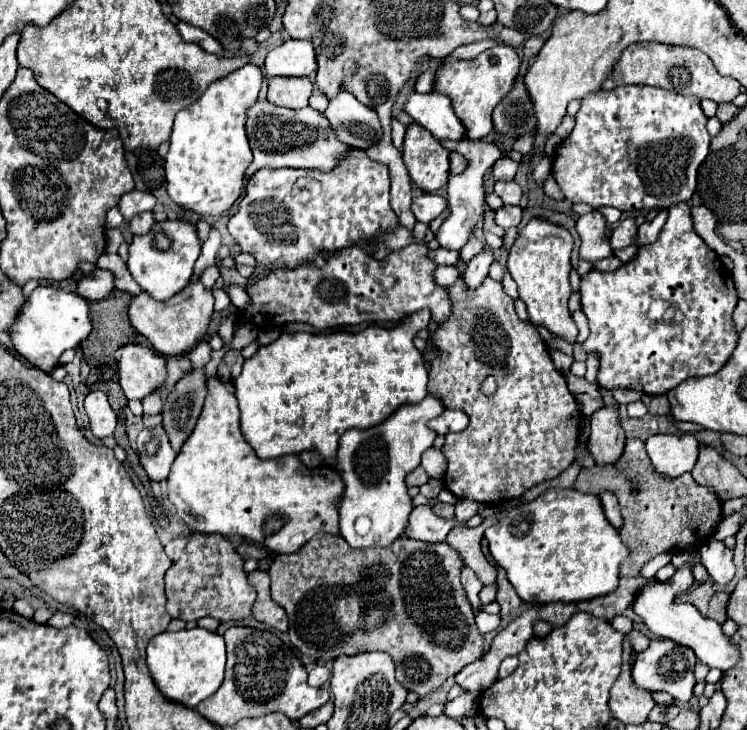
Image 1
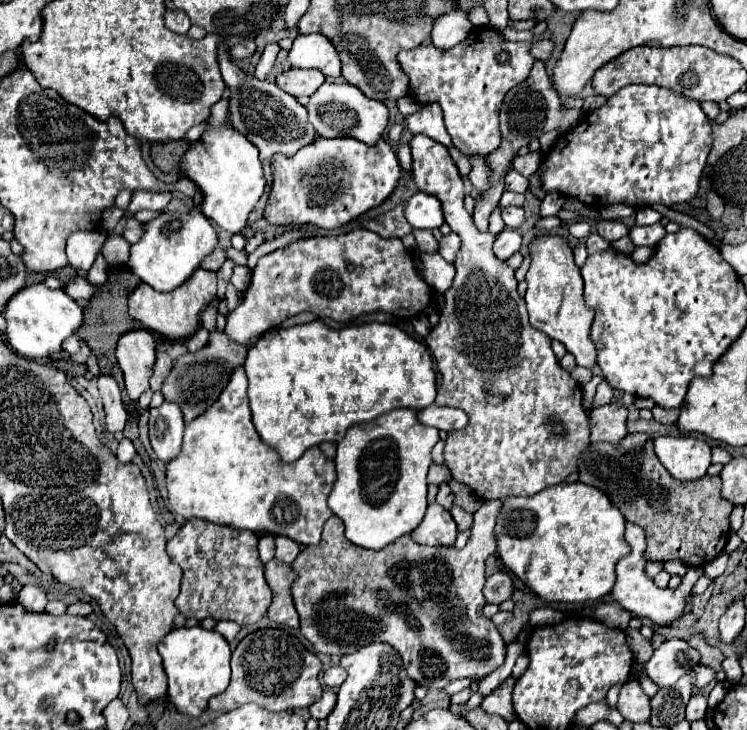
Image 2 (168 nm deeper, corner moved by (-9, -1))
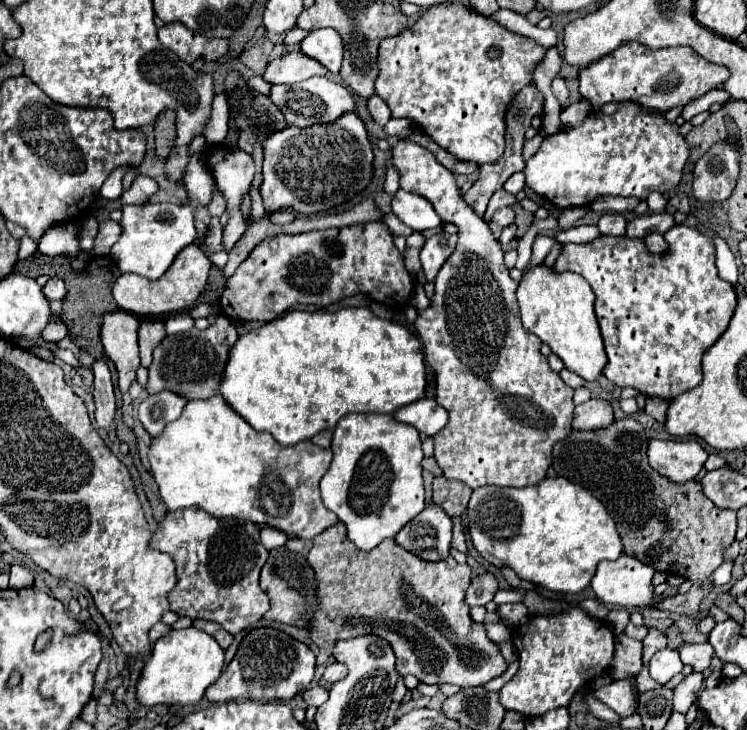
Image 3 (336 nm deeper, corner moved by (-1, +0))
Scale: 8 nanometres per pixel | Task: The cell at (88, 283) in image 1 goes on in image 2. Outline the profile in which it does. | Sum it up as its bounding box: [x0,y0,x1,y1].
[65,277,95,305]

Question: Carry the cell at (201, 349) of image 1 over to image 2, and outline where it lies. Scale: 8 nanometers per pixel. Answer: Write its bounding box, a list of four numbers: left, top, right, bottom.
[185,327,209,351]

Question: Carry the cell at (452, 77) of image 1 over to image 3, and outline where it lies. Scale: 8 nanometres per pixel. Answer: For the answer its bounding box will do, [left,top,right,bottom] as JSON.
[375,2,545,164]

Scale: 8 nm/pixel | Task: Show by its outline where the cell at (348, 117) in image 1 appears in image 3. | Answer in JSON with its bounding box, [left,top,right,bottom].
[269,76,357,128]

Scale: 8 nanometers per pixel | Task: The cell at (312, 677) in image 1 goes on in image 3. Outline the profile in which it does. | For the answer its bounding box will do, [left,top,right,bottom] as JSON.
[323,662,347,684]

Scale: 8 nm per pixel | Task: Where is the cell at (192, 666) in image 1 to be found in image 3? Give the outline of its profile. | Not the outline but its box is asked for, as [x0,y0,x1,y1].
[137,630,223,706]

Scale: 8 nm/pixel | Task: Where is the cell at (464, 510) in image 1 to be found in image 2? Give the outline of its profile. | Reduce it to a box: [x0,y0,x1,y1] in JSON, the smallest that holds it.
[411,503,457,545]

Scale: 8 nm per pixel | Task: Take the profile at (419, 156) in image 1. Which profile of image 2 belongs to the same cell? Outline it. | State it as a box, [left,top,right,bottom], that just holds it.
[413,135,589,499]

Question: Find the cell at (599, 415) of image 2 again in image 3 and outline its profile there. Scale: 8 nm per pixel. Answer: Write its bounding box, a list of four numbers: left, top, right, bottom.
[573,398,613,430]

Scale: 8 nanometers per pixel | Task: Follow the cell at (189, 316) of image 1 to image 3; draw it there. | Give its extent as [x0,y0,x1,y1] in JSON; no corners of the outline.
[113,244,211,318]

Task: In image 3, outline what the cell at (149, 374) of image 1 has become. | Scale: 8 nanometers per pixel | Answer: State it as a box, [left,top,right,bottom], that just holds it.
[101,310,139,392]

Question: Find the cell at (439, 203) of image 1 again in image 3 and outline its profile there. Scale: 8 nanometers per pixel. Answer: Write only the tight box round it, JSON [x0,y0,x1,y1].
[391,190,441,232]

